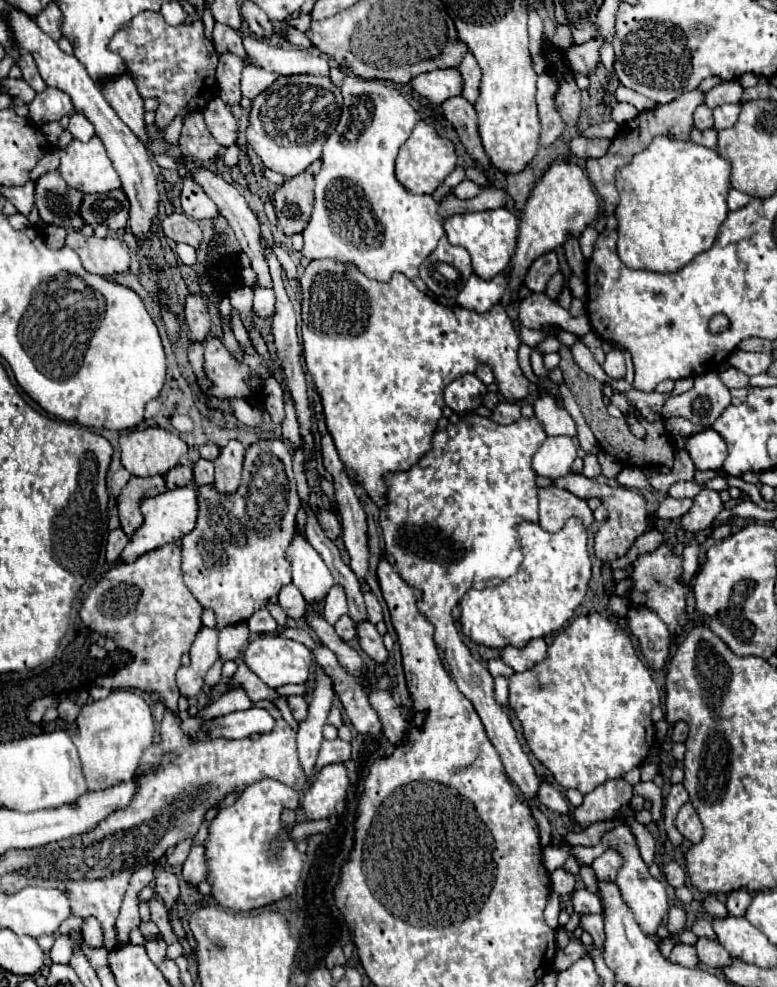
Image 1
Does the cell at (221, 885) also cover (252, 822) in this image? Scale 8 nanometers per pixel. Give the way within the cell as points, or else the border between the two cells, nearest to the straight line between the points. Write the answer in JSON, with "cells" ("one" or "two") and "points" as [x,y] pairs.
{"cells":"one","points":[[228,851]]}

